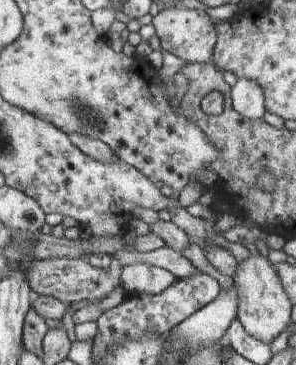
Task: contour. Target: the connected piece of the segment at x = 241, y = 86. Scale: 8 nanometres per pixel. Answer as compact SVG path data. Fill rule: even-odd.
M238 79L231 87L231 107L244 119L262 119L265 100L261 88L248 79Z

